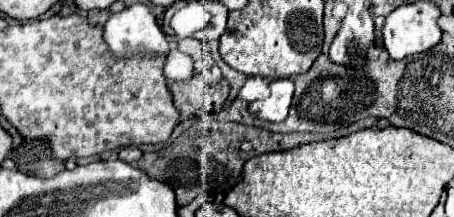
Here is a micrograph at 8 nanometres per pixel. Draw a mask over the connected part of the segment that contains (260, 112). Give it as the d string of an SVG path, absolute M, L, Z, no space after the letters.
M276 79L270 83L270 97L262 101L250 103L250 113L264 121L284 121L288 117L292 93L294 93L294 81L292 79Z

